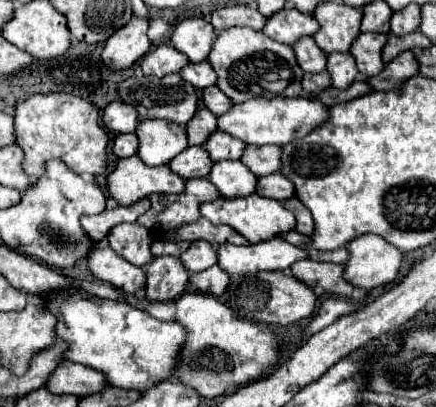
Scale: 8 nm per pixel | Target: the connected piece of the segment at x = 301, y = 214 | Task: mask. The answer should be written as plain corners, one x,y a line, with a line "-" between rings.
291,198
285,202
285,208
287,210
293,210
295,218
297,218
297,232
305,234
305,236
311,236
313,234
313,216
311,212
299,202
299,198

